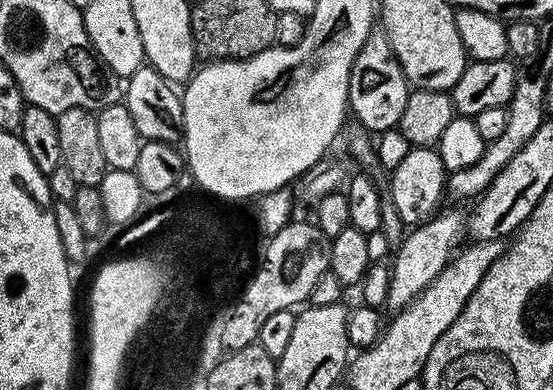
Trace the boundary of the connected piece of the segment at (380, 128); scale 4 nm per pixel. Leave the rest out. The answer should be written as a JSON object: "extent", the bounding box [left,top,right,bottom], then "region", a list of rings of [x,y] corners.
{"extent":[348,30,410,134],"region":[[[373,30],[366,38],[362,50],[354,58],[354,66],[350,70],[350,86],[348,87],[348,106],[351,115],[361,129],[372,134],[379,134],[397,127],[402,118],[402,110],[406,110],[406,98],[410,91],[408,80],[404,77],[398,58],[394,58],[394,50],[390,50],[390,42],[383,30]]]}

